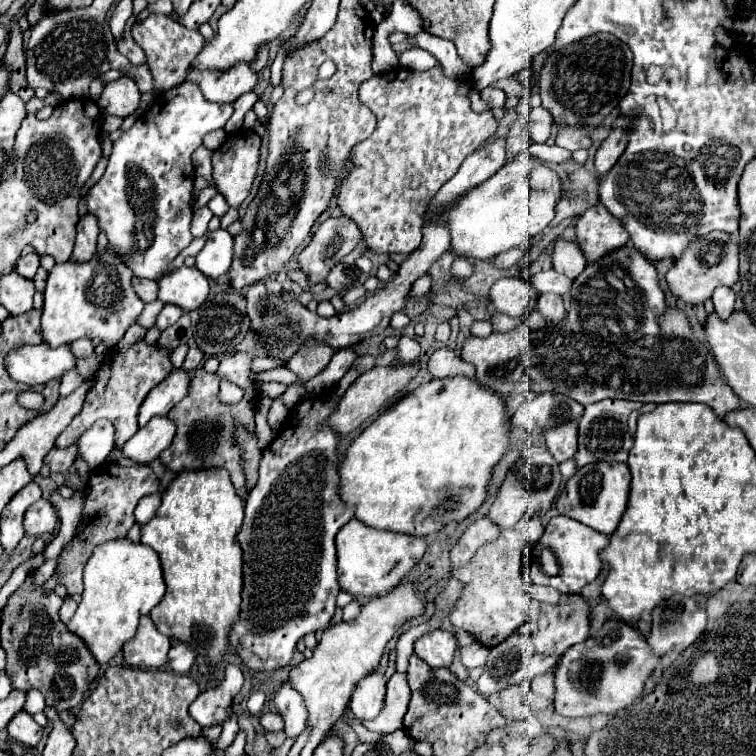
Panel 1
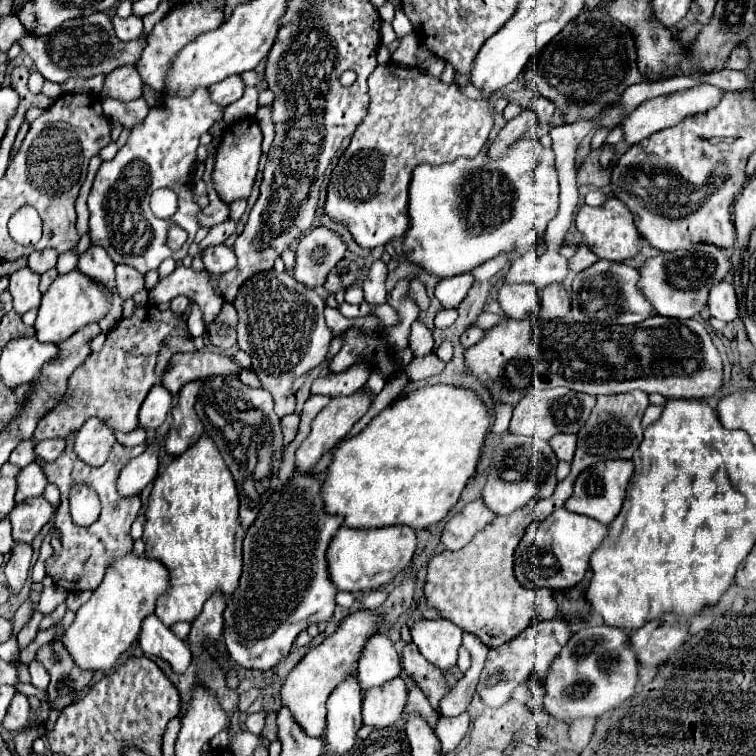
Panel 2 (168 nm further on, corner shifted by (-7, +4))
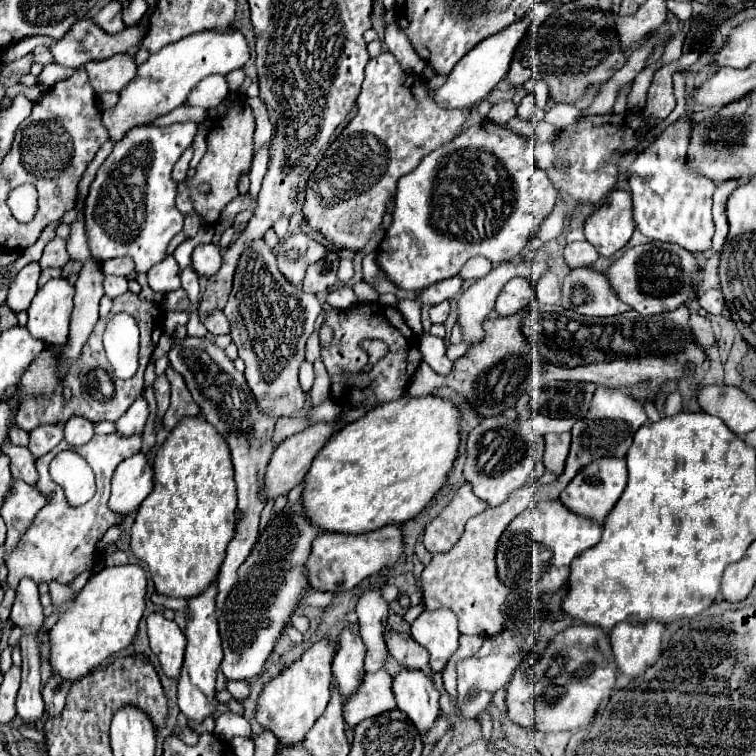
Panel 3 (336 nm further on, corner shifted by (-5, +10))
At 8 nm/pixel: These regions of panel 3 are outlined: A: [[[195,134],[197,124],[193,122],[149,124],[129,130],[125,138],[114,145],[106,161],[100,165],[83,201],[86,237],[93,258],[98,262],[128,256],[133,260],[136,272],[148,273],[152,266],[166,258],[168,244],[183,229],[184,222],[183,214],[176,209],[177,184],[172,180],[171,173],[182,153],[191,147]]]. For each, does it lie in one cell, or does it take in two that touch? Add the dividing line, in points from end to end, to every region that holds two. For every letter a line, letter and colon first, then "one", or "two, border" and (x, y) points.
A: one

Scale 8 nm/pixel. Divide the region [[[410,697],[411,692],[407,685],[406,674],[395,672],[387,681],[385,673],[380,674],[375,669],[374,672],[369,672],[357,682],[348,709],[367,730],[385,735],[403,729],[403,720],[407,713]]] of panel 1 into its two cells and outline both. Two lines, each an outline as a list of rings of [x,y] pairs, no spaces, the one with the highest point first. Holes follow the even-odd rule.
[[[376,669],[357,682],[348,709],[359,720],[358,722],[372,720],[379,714],[385,701],[386,685],[385,673],[380,674]]]
[[[395,672],[387,681],[385,701],[379,714],[372,720],[364,720],[363,726],[380,735],[403,729],[403,720],[410,697],[406,674]]]

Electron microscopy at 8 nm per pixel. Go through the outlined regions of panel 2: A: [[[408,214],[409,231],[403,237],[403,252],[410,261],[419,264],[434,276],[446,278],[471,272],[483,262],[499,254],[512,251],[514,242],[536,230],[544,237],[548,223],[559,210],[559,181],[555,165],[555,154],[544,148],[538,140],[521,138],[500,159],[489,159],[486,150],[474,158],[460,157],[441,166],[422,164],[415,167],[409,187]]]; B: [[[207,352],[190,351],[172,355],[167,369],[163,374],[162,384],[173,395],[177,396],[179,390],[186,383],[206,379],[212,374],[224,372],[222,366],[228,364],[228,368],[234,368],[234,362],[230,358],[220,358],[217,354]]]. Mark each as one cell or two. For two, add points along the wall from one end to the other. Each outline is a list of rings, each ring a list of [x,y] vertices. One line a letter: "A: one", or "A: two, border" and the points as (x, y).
A: one
B: one

